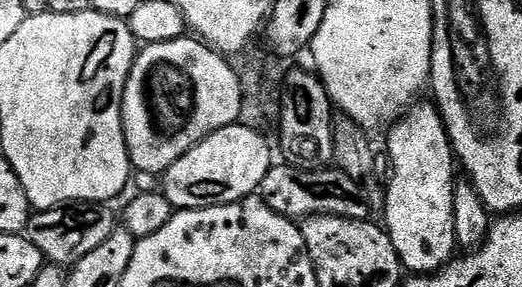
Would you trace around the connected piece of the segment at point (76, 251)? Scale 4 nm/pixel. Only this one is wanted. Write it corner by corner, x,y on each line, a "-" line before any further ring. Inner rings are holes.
80,201
58,209
35,211
27,220
25,236
50,264
74,267
78,261
85,259
85,255
92,253
113,235
117,228
117,213
111,208
107,203

